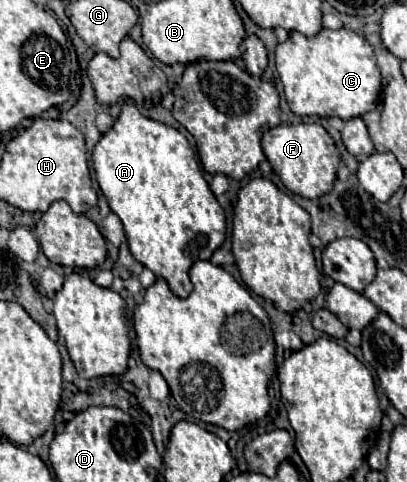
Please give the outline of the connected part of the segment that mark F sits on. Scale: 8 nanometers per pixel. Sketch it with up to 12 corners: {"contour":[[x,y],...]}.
{"contour":[[317,123],[261,137],[283,185],[305,199],[331,191],[339,153]]}

